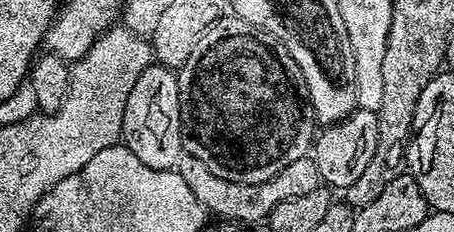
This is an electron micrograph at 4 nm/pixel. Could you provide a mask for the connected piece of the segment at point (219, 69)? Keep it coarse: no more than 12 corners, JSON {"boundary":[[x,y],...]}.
{"boundary":[[209,30],[178,70],[184,153],[262,184],[313,149],[283,46]]}

